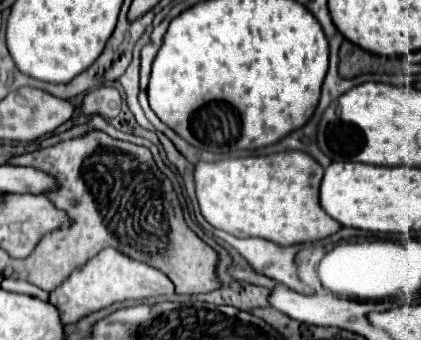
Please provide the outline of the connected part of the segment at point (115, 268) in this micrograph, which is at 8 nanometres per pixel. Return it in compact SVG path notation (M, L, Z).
M104 248L98 256L94 256L88 264L74 270L72 276L54 292L50 292L50 302L62 312L64 324L76 324L80 318L108 308L116 302L124 300L144 300L150 296L166 296L174 294L174 284L160 270L132 260L114 248Z

